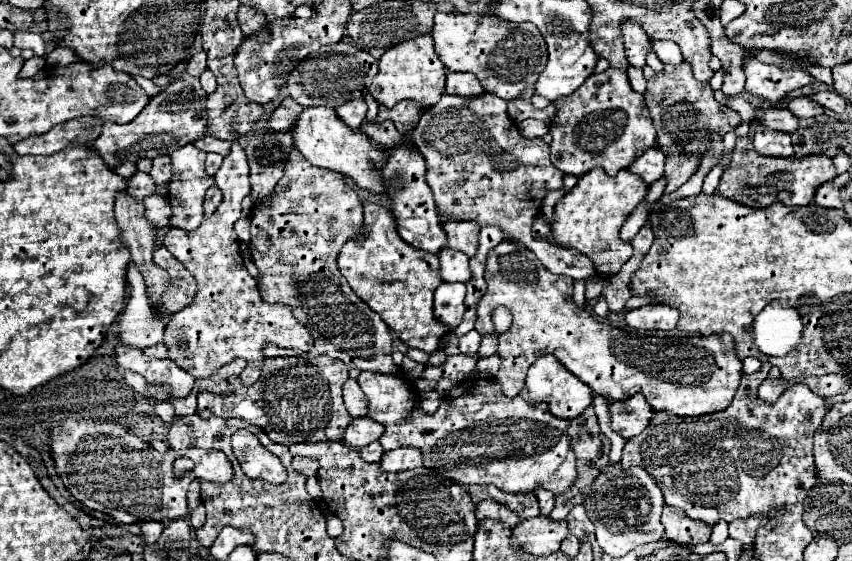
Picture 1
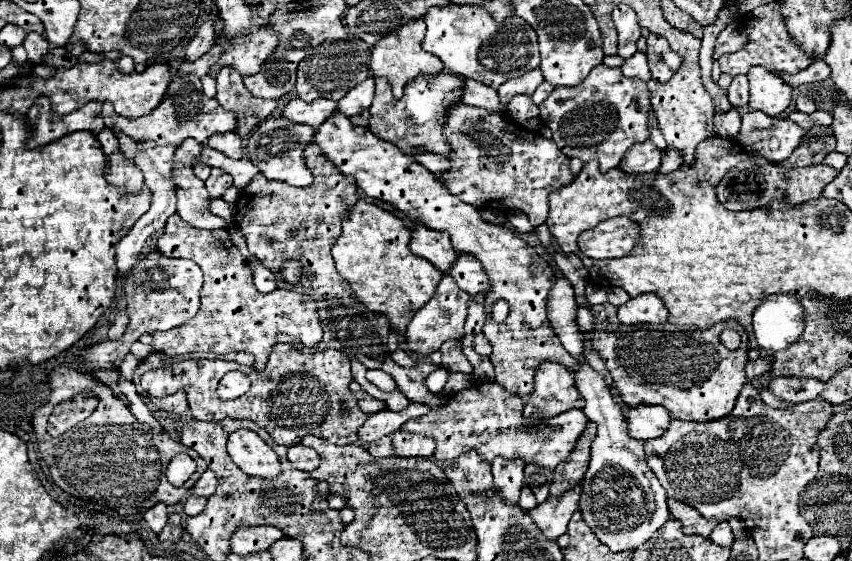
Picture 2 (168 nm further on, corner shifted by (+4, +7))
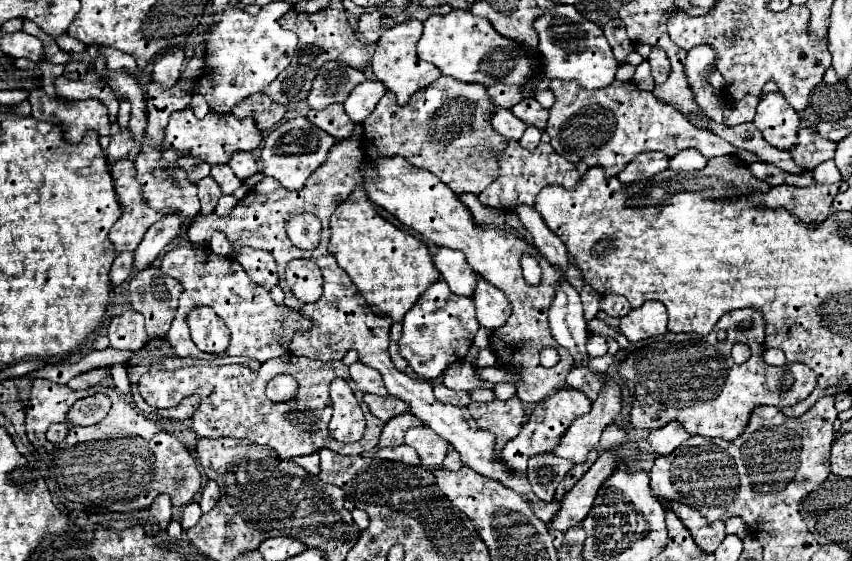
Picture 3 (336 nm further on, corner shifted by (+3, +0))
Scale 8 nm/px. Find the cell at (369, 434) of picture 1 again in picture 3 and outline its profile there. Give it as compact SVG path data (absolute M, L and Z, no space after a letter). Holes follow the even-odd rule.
M412 413L396 415L394 419L390 419L384 425L384 431L382 431L378 447L396 447L396 445L402 445L404 443L404 433L410 427L416 427L416 425L422 425L422 421L416 415L412 415Z

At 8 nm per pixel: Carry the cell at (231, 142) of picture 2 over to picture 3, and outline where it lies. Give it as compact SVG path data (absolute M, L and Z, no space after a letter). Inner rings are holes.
M236 153L236 155L232 155L228 165L230 165L230 169L236 173L236 177L240 181L246 181L248 177L258 173L258 163L254 161L254 157L250 153Z

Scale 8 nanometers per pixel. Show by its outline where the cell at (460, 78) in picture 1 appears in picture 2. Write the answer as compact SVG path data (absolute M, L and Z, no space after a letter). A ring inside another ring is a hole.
M463 76L463 94L461 100L469 106L479 106L479 108L487 108L487 110L501 110L503 106L499 104L497 92L487 86L487 84L479 84L477 80L465 78Z

